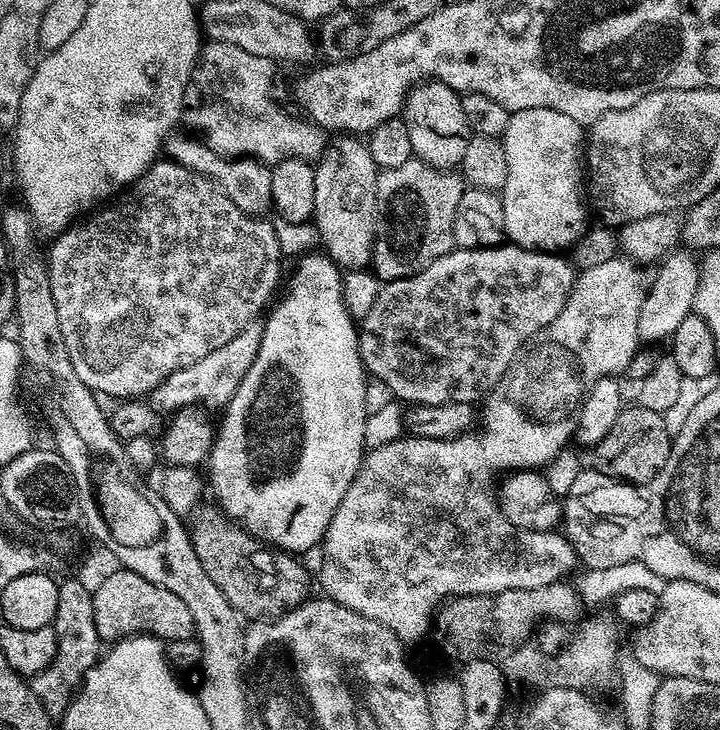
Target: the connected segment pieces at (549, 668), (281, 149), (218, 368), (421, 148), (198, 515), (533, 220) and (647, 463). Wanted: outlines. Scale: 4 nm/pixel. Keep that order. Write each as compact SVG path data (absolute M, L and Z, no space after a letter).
M592 618L583 622L576 634L576 642L569 641L555 654L544 653L537 645L525 644L508 654L499 661L503 676L510 684L518 682L528 686L538 686L540 690L550 689L578 689L580 691L592 690L594 686L600 686L608 682L615 683L618 678L617 659L620 648L618 646L618 630L615 624L606 618Z
M208 40L201 47L200 58L196 61L192 77L186 86L183 127L195 133L206 146L210 146L210 150L218 154L229 158L255 157L269 166L275 166L293 154L308 154L304 152L310 151L311 148L319 149L321 133L315 127L303 128L292 120L286 120L280 113L279 106L272 101L272 68L273 61L250 54L238 46L230 46L230 42Z
M256 328L239 332L230 342L226 342L225 346L211 351L194 365L170 374L169 378L164 379L152 393L149 393L148 404L150 408L158 414L163 414L163 412L172 414L197 407L196 404L210 410L226 408L247 371L250 370L250 366L254 364L254 358L257 357L261 346L260 333L261 331Z
M429 79L421 82L404 99L402 119L410 133L410 146L415 159L432 168L452 170L462 162L470 139L466 114L462 114L461 93L454 91L449 84Z
M206 502L201 503L192 512L187 530L194 554L198 554L198 562L202 562L202 570L206 570L214 586L226 594L230 606L234 606L241 617L252 622L279 618L309 597L308 572L296 561L299 559L283 550L252 552L253 537L239 527L237 521L224 515L219 507L211 508Z
M535 108L509 115L502 143L508 167L506 186L502 190L507 239L534 252L556 254L562 250L559 248L571 249L584 237L590 224L582 191L586 180L582 167L585 129L567 114Z
M639 406L621 407L618 422L610 426L610 434L602 442L591 445L586 464L593 472L601 472L613 480L634 485L648 484L666 466L674 436L668 432L661 413Z

